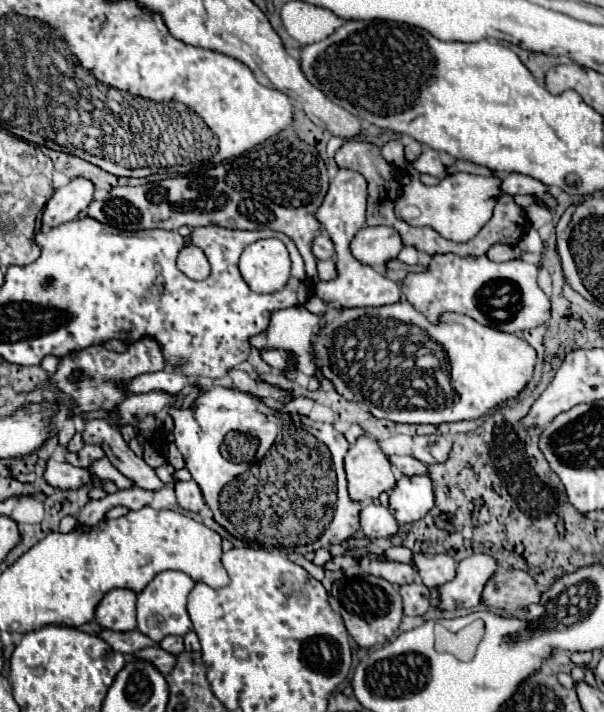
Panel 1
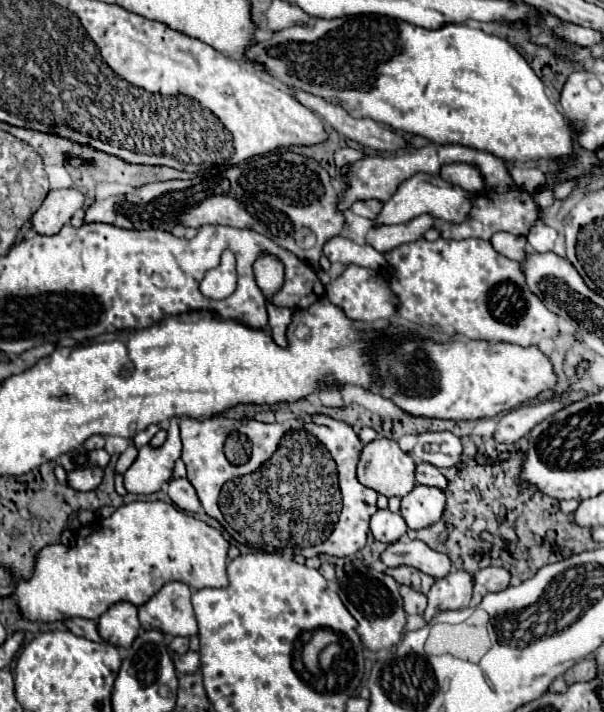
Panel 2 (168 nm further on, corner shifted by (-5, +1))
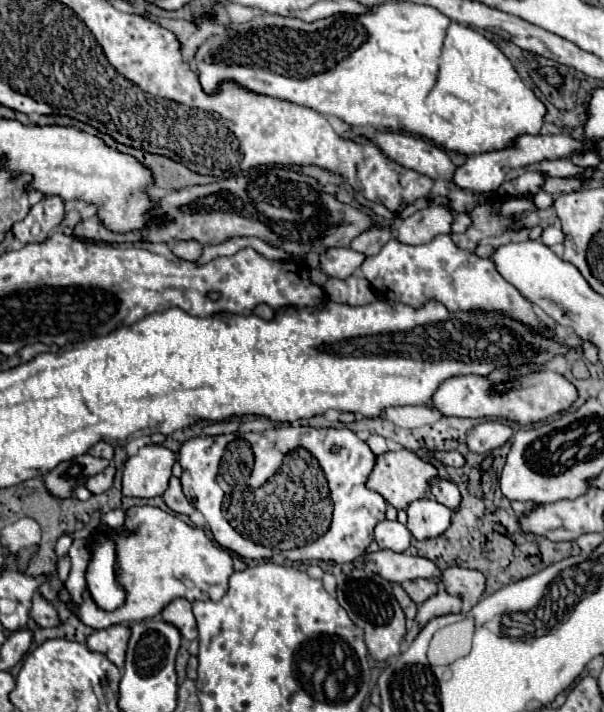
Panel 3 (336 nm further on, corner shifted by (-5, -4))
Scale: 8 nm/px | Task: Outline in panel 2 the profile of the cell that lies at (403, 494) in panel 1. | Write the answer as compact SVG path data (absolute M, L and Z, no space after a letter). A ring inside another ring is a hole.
M417 485L401 499L401 515L409 529L425 529L437 523L445 509L445 493L437 487Z

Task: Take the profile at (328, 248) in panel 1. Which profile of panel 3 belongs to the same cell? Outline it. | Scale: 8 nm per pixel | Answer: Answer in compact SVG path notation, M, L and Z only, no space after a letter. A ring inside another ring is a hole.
M329 248L321 254L321 270L333 278L347 278L355 274L365 262L365 254L351 248Z

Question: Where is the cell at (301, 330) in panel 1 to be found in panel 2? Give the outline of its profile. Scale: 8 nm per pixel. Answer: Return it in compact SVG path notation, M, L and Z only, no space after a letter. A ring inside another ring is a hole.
M267 301L267 315L269 315L269 327L273 331L275 343L285 347L287 345L285 331L287 331L287 325L291 323L291 311L287 307L277 307Z

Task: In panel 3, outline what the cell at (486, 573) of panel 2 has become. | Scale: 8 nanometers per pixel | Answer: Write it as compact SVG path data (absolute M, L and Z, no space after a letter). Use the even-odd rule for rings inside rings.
M455 566L443 570L443 578L447 592L463 600L469 600L471 604L477 604L485 592L485 576L479 570L467 570Z

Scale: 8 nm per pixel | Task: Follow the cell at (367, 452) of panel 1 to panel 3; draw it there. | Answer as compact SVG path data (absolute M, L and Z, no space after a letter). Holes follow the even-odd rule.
M403 448L397 452L385 452L385 454L377 456L375 466L367 478L367 488L381 494L391 506L395 506L399 510L399 508L407 508L409 502L427 496L429 480L435 476L437 476L437 468L433 464L423 462L411 450Z

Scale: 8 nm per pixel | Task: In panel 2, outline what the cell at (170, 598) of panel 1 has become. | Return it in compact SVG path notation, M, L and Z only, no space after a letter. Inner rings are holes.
M167 583L143 607L139 607L143 629L157 629L165 635L197 635L197 621L191 607L191 589L185 583Z

